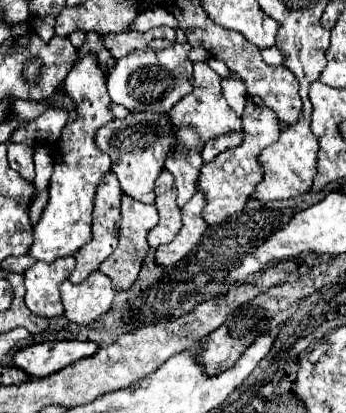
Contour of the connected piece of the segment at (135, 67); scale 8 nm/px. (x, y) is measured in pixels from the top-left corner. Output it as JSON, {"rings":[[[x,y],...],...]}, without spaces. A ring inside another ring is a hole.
{"rings":[[[173,43],[167,49],[153,51],[153,49],[143,49],[143,51],[131,51],[127,57],[117,59],[115,69],[107,75],[107,89],[111,95],[111,101],[121,103],[133,113],[139,111],[155,111],[155,113],[169,113],[171,107],[183,99],[185,95],[191,93],[191,71],[193,63],[189,61],[187,53],[191,51],[189,43]]]}

